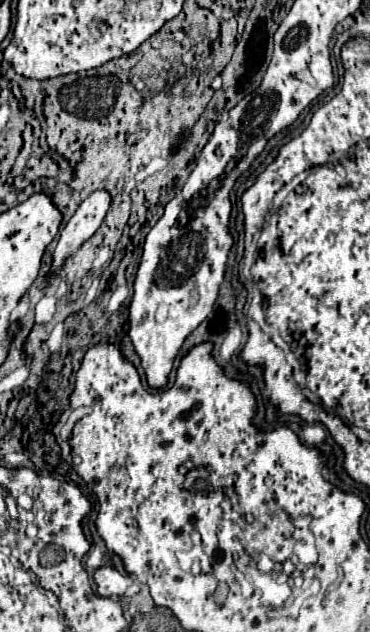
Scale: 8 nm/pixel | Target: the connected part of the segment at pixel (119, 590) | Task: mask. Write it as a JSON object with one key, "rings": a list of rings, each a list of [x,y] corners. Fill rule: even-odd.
{"rings":[[[103,566],[95,572],[95,582],[97,582],[97,592],[101,596],[111,598],[111,596],[123,596],[133,580],[129,574],[121,574],[115,568]]]}

